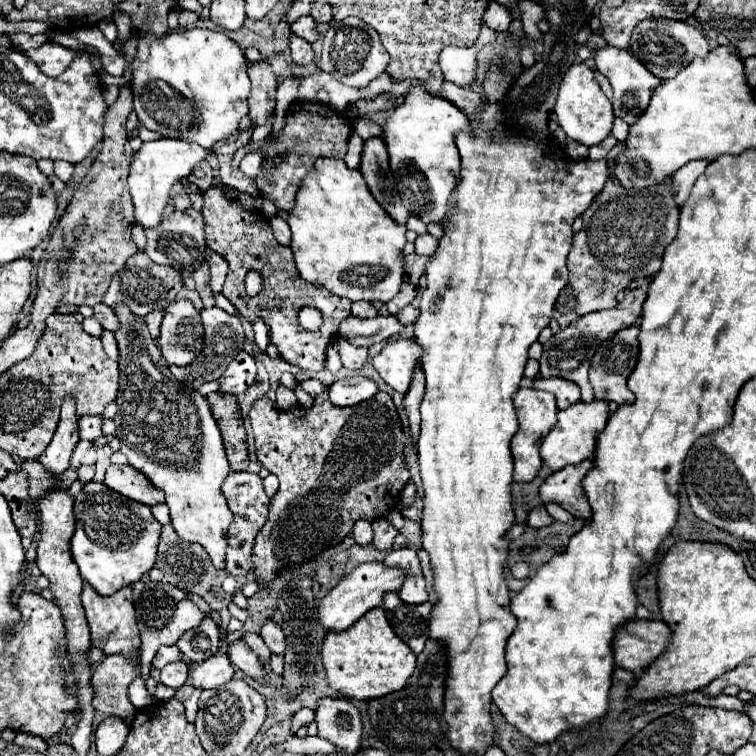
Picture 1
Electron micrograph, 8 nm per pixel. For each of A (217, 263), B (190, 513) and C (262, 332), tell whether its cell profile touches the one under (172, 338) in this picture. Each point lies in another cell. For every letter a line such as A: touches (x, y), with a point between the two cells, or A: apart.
A: apart
B: touches (162, 354)
C: apart

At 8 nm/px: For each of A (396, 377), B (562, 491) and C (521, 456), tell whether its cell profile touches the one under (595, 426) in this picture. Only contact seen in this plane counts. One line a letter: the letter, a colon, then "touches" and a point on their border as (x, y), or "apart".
A: apart
B: touches (572, 464)
C: touches (544, 436)

